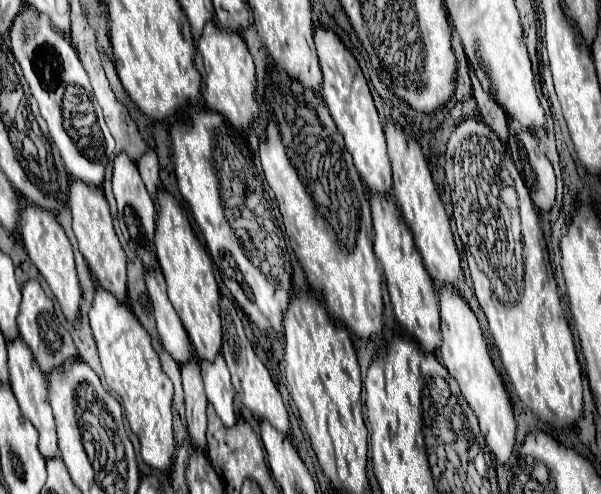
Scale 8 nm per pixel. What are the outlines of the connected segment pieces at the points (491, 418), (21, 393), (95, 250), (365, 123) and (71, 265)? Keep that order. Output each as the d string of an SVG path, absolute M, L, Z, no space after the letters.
M453 287L439 289L439 303L441 303L441 333L443 333L443 345L439 347L439 355L443 359L443 365L449 371L449 375L455 377L455 381L459 383L461 395L465 397L467 405L479 419L479 429L485 435L485 443L493 453L495 461L505 463L511 457L511 451L515 445L517 425L515 425L509 395L503 387L499 373L493 367L477 317Z
M15 339L7 343L7 351L9 351L9 375L11 375L11 391L21 407L21 413L25 419L29 419L33 423L33 427L39 431L39 453L45 459L53 459L59 449L57 449L57 433L55 433L55 421L53 421L53 413L51 407L47 403L47 377L41 373L41 369L37 367L37 363L33 361L31 351L27 349L27 345L23 343L23 339Z
M73 181L71 183L71 191L69 191L69 207L73 213L73 233L77 237L77 245L81 255L85 257L91 275L97 279L97 283L107 289L111 295L115 295L119 299L119 303L127 301L127 293L125 293L125 285L127 285L127 277L125 277L125 251L115 235L113 229L113 219L109 213L109 205L107 199L103 195L101 187L89 187L81 181Z
M317 29L315 45L317 45L321 69L323 69L321 97L329 109L337 129L341 131L341 135L345 139L345 147L353 157L359 177L363 179L363 183L367 185L367 189L371 193L387 195L391 189L391 165L389 165L389 157L387 157L383 127L381 127L377 109L373 105L373 97L369 93L367 81L365 81L355 57L347 51L347 47L339 41L339 37L333 31Z
M27 205L21 211L21 219L19 219L19 231L21 231L21 241L25 245L27 255L31 257L33 265L39 269L39 273L45 277L47 285L51 287L65 319L69 323L75 323L75 319L79 317L79 303L81 303L81 285L77 279L77 271L75 271L75 261L73 261L73 247L63 231L63 227L57 223L55 215L47 209L41 209L37 205Z

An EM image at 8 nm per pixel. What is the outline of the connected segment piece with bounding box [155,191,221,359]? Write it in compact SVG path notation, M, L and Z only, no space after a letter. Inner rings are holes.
M159 193L159 215L155 231L155 249L157 261L167 281L169 301L173 303L177 315L183 321L183 327L191 339L195 355L199 359L215 359L221 349L221 317L219 317L219 287L213 275L213 263L205 253L203 245L195 237L187 213L181 203L171 195Z

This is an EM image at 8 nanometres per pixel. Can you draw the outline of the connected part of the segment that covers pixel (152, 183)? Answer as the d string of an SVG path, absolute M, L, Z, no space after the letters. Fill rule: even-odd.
M147 151L139 161L137 161L137 169L141 173L141 179L149 191L149 195L153 197L153 201L157 199L157 191L159 191L159 163L157 163L157 155L155 151Z

